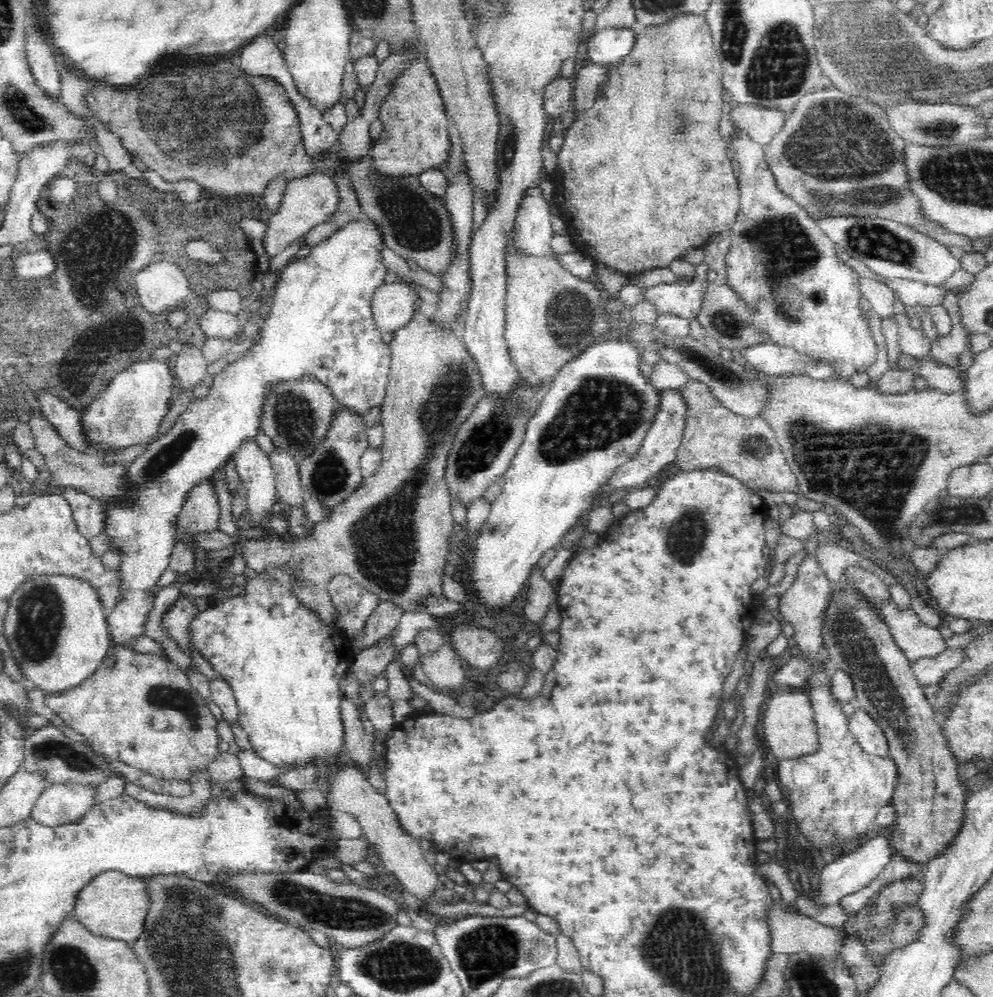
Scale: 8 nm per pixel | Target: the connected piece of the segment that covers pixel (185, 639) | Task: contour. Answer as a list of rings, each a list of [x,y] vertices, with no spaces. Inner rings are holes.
[[[182,595],[164,616],[164,631],[178,643],[180,649],[186,651],[186,654],[187,648],[192,645],[189,638],[189,622],[200,612],[194,605],[194,599],[195,597]]]

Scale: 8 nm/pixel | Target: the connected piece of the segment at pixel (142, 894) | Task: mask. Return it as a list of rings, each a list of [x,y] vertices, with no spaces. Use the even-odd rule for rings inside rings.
[[[106,871],[82,888],[73,914],[90,932],[132,944],[145,931],[152,906],[152,897],[143,878],[131,877],[120,871]]]

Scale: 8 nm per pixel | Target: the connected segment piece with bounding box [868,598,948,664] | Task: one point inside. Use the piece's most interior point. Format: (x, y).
(916, 640)

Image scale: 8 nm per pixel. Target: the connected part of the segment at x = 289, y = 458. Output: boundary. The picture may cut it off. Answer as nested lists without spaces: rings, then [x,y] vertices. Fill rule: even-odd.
[[[276,446],[269,459],[275,472],[276,498],[290,506],[304,504],[299,462],[286,449]]]

